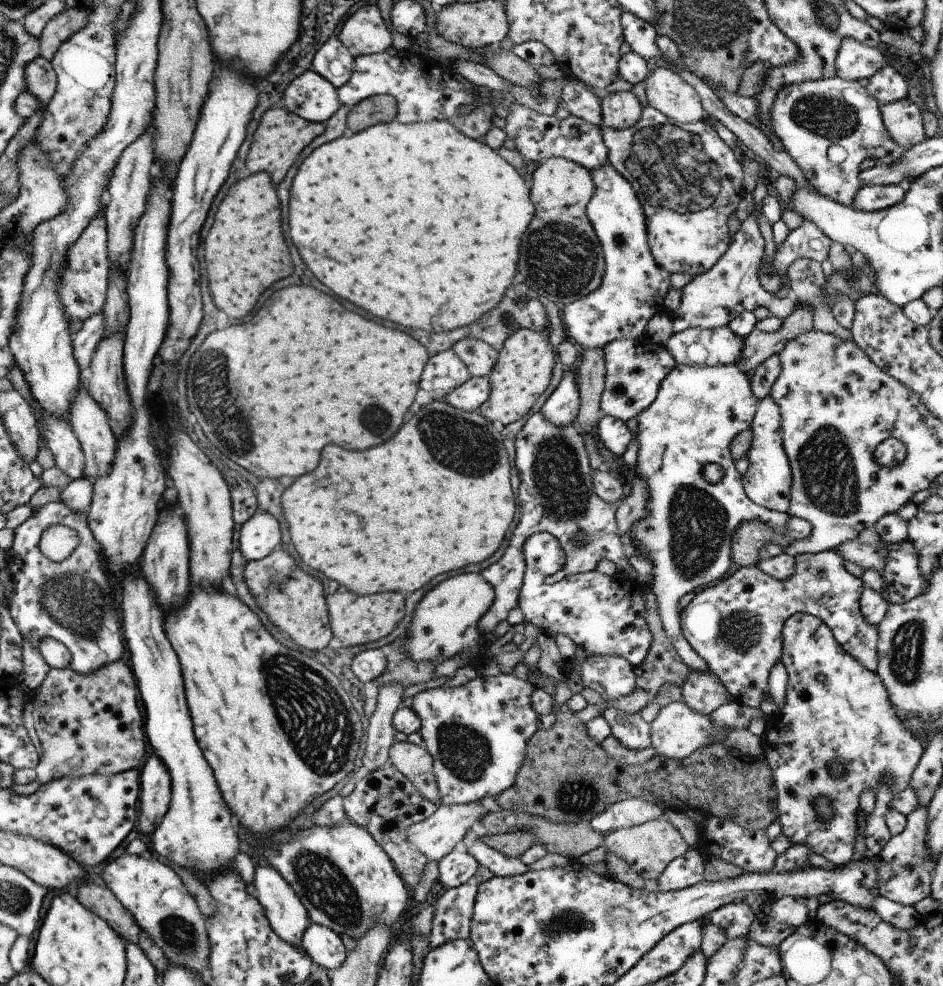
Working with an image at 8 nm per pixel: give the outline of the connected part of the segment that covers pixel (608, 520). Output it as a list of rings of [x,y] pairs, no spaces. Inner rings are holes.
[[[537,412],[526,420],[518,432],[514,463],[519,484],[520,522],[512,532],[504,556],[480,572],[480,576],[486,578],[495,590],[495,603],[479,624],[481,634],[493,633],[502,620],[507,620],[510,610],[518,606],[526,570],[522,550],[525,541],[535,533],[552,534],[566,553],[566,564],[562,570],[545,579],[548,585],[567,579],[569,575],[597,570],[596,566],[602,558],[618,565],[626,563],[621,542],[624,532],[620,532],[619,524],[614,520],[614,514],[618,514],[618,504],[608,504],[596,496],[589,462],[586,438],[576,424],[552,424],[542,412]],[[578,532],[584,534],[582,544],[576,542]]]

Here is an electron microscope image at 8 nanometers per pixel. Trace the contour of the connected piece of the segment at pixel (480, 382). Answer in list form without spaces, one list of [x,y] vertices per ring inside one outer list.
[[[472,377],[467,383],[456,388],[444,401],[464,412],[477,412],[491,395],[491,384],[488,377]]]

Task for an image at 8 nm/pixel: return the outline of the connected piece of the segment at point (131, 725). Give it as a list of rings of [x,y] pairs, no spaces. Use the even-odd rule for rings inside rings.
[[[122,660],[100,668],[94,674],[79,674],[70,668],[52,668],[42,685],[30,696],[34,729],[44,751],[35,769],[40,786],[46,786],[54,780],[55,773],[74,777],[92,774],[110,776],[132,771],[142,764],[146,754],[144,718],[138,706],[134,676]]]

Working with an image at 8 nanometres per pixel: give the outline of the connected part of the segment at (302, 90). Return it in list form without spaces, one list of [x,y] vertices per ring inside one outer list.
[[[314,71],[294,78],[284,92],[284,107],[305,120],[324,123],[341,106],[337,88]]]

